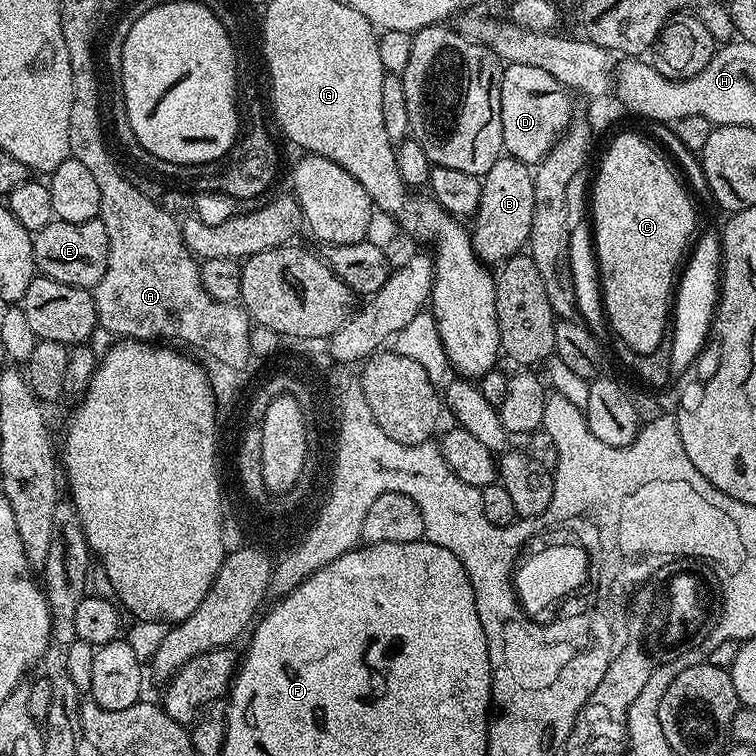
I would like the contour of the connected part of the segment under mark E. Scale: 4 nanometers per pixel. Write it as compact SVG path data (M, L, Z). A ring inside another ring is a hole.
M53 218L49 224L42 226L42 230L38 230L32 237L32 249L34 250L34 258L36 259L36 271L41 276L49 276L58 282L66 282L66 286L78 286L79 288L93 289L98 282L102 282L102 274L106 274L106 266L108 265L108 239L106 238L106 226L98 218L90 222L66 222L65 220L57 220Z

